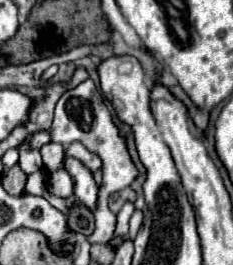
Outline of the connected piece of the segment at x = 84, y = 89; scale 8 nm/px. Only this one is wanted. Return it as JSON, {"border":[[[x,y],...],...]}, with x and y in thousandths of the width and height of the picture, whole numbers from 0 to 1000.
{"border":[[[365,302],[339,325],[279,340],[236,400],[236,453],[219,475],[219,536],[253,536],[253,543],[296,543],[313,528],[339,528],[365,558],[382,558],[391,574],[425,581],[442,604],[442,687],[425,702],[425,747],[408,770],[408,864],[399,883],[382,891],[382,913],[464,917],[481,898],[498,857],[498,811],[485,808],[459,762],[468,740],[485,725],[511,725],[528,709],[545,709],[579,664],[588,664],[588,634],[562,611],[562,589],[536,558],[536,528],[511,513],[511,491],[494,483],[485,453],[476,453],[476,423],[459,415],[459,400],[442,392],[442,370],[425,362],[399,302]]]}

